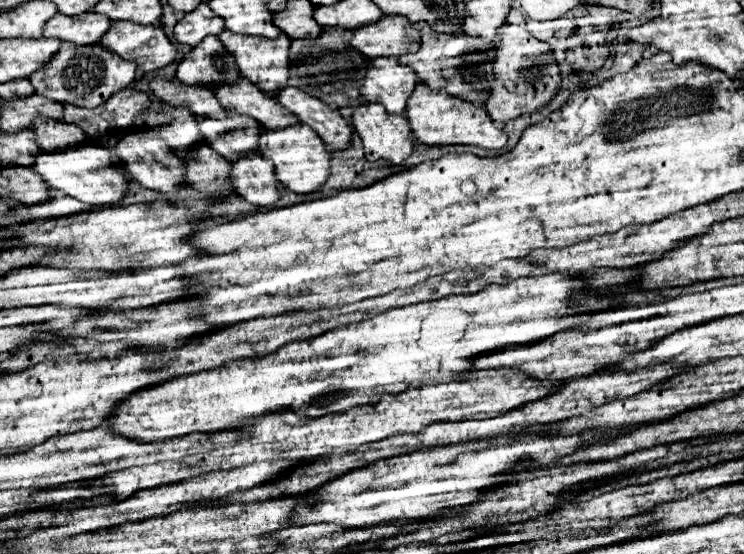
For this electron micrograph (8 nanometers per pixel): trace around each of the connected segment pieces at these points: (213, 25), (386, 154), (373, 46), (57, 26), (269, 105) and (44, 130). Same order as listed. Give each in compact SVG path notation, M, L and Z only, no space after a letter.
M206 2L198 4L198 8L192 10L190 14L184 14L184 18L178 20L174 26L174 38L180 44L188 44L192 48L198 46L206 36L210 34L220 36L222 32L224 32L224 20L216 16Z
M362 104L352 114L352 124L364 144L364 154L368 162L386 160L392 166L400 166L414 150L414 136L406 116L388 116L380 104Z
M392 14L378 20L378 24L368 24L354 30L354 38L350 44L366 58L400 58L418 50L420 36L404 16Z
M88 12L80 16L66 16L66 14L56 14L46 26L44 26L44 36L46 38L58 38L64 42L74 42L74 44L98 44L102 36L108 32L112 20L108 16Z
M240 78L238 84L222 84L214 92L224 110L238 116L252 116L268 130L282 130L300 122L294 114L284 116L276 98L264 94L246 78Z
M38 118L34 120L34 132L36 132L36 144L44 152L56 150L62 144L78 144L86 140L86 134L78 126L66 124L64 120Z

